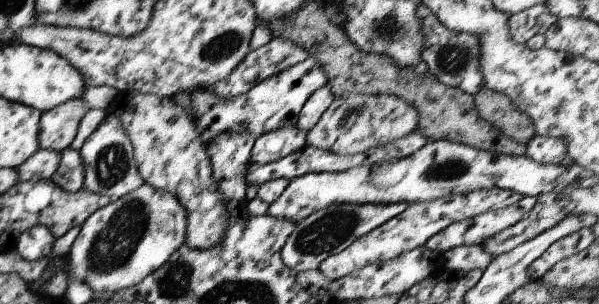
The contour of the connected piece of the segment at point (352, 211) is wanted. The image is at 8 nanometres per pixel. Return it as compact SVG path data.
M408 202L396 204L332 204L328 208L318 210L305 219L296 222L296 230L288 236L284 244L282 262L288 268L299 272L318 270L320 264L329 255L346 250L360 236L372 232L377 226L382 226L391 218L398 216L408 208Z

